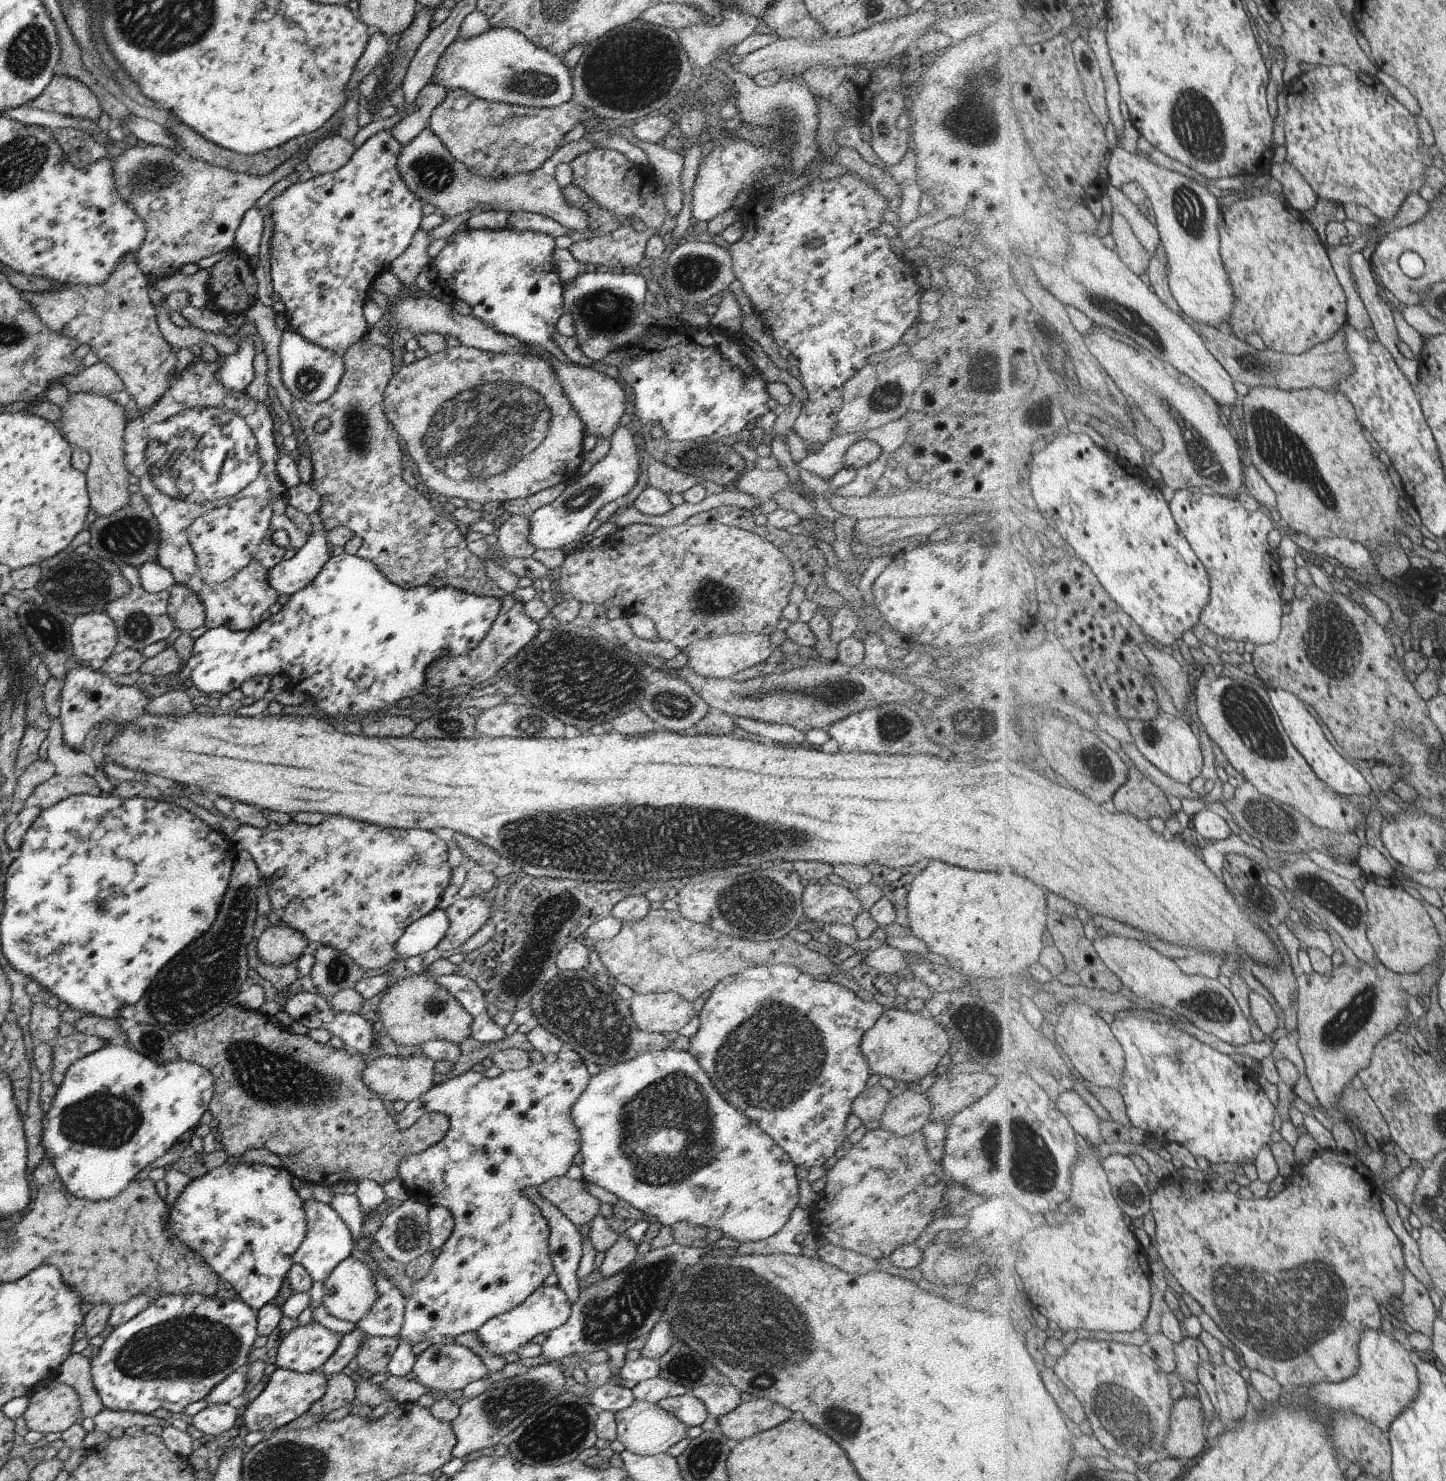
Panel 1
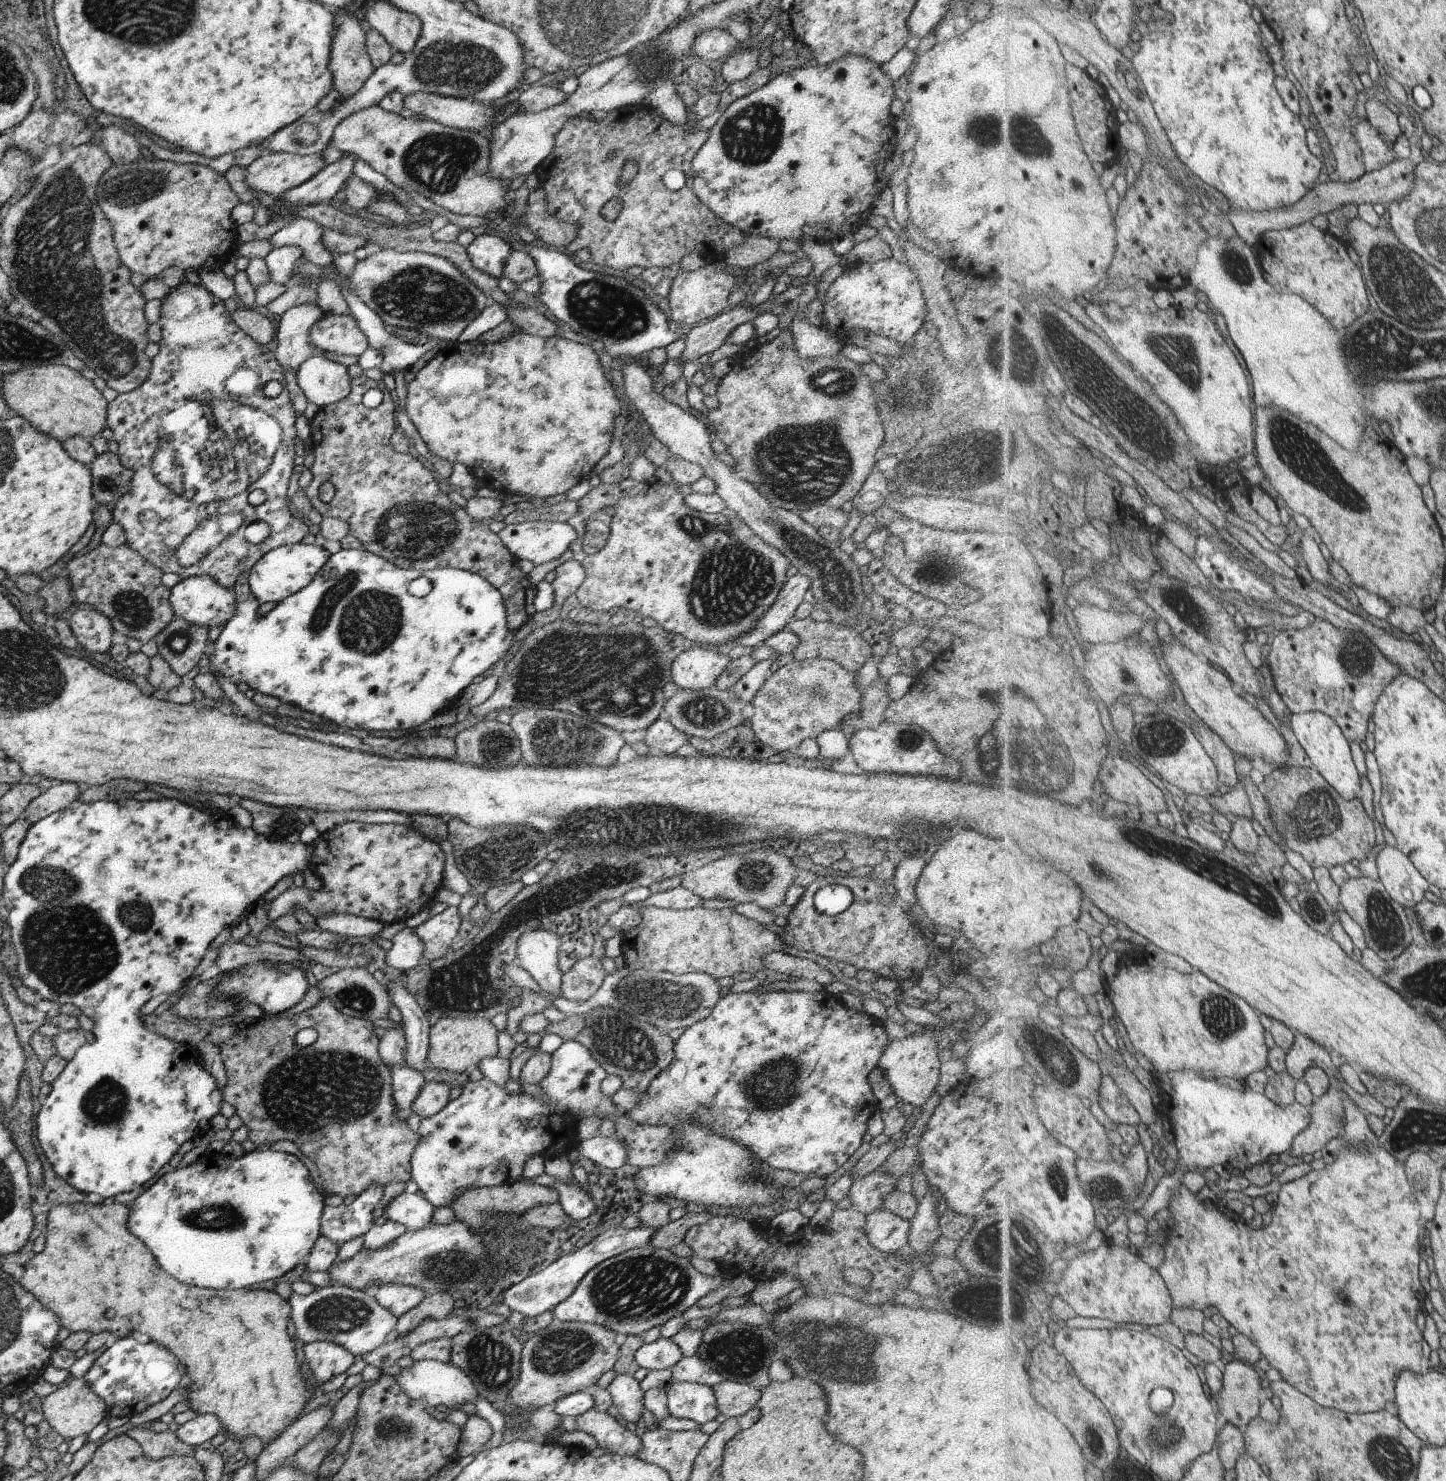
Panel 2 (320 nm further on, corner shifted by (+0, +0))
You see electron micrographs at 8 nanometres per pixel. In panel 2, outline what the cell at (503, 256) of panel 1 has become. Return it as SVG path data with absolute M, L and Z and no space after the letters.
M483 234L475 236L465 252L474 268L489 277L499 279L511 247L498 236Z

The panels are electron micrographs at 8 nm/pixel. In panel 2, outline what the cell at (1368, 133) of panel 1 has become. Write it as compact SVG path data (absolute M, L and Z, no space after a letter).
M1368 120L1355 124L1355 134L1357 134L1357 140L1359 140L1361 152L1364 153L1367 174L1383 170L1393 162L1396 157L1394 144L1387 144Z

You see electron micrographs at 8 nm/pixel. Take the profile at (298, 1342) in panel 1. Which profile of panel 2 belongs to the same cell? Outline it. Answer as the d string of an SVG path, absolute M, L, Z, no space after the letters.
M338 1285L316 1288L307 1295L291 1293L288 1298L289 1321L293 1326L290 1328L295 1328L297 1342L311 1344L315 1340L329 1340L353 1356L362 1355L389 1341L395 1333L397 1317L373 1300L375 1298L369 1292Z

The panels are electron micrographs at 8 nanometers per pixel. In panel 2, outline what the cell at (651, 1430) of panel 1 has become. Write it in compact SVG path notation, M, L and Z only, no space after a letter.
M619 1374L609 1382L606 1388L611 1400L611 1411L620 1417L623 1423L635 1424L643 1412L641 1398L643 1398L644 1392L638 1381L632 1375Z

